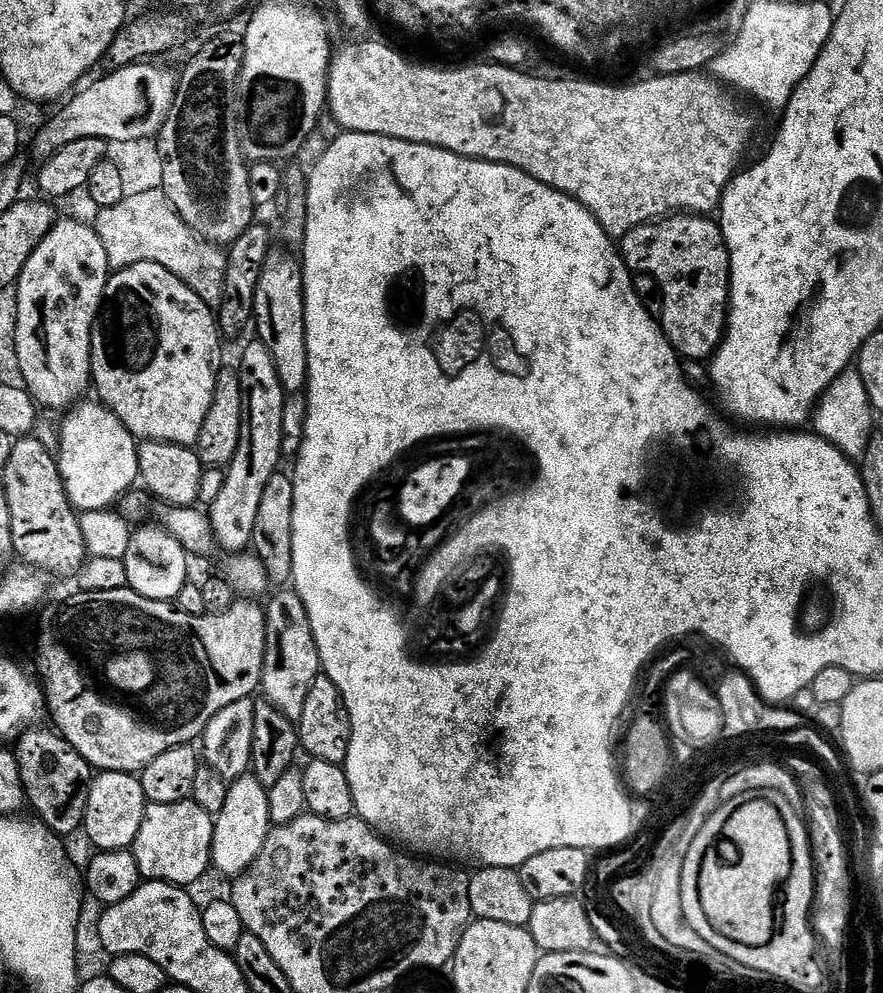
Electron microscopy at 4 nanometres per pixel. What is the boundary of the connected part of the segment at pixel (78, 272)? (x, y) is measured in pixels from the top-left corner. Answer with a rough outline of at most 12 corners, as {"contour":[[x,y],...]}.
{"contour":[[57,219],[18,288],[16,348],[41,409],[92,384],[110,265]]}

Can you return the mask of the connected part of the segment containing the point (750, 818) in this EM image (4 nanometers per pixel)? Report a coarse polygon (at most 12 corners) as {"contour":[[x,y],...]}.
{"contour":[[741,791],[708,818],[698,907],[762,950],[786,930],[794,870],[778,794]]}

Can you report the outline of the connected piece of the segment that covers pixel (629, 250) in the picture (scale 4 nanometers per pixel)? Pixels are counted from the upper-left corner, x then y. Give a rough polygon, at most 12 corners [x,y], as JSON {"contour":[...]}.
{"contour":[[673,214],[622,240],[664,291],[685,361],[724,339],[732,267],[719,223]]}

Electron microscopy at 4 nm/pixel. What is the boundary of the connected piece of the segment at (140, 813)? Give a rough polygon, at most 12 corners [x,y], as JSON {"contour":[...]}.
{"contour":[[130,772],[92,781],[83,831],[101,852],[131,849],[150,801]]}

